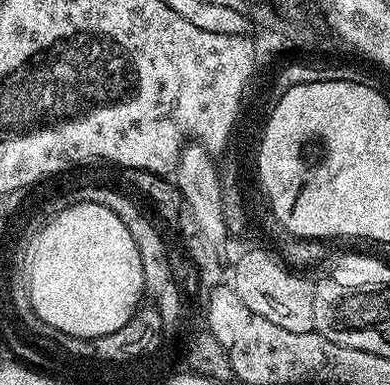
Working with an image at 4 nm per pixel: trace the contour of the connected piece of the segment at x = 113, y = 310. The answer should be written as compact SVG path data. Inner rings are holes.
M85 202L64 208L46 224L29 254L28 282L31 303L34 306L34 310L43 321L47 322L50 326L54 326L60 333L74 335L80 339L99 338L102 335L115 333L121 326L124 326L134 315L134 310L137 309L136 301L139 300L140 295L144 292L144 281L140 253L137 251L136 241L132 239L132 234L129 233L128 229L125 228L124 222L120 221L112 209L105 208L104 205L100 204Z

